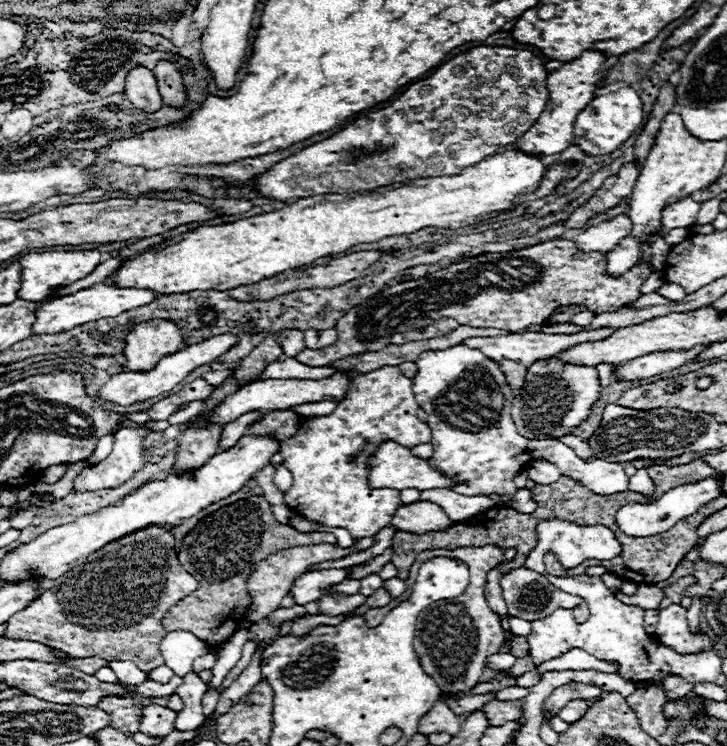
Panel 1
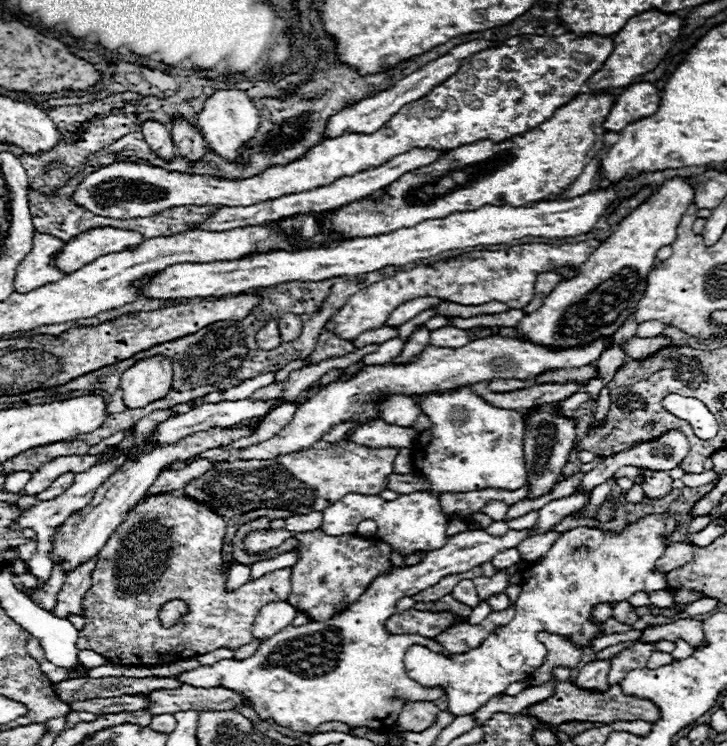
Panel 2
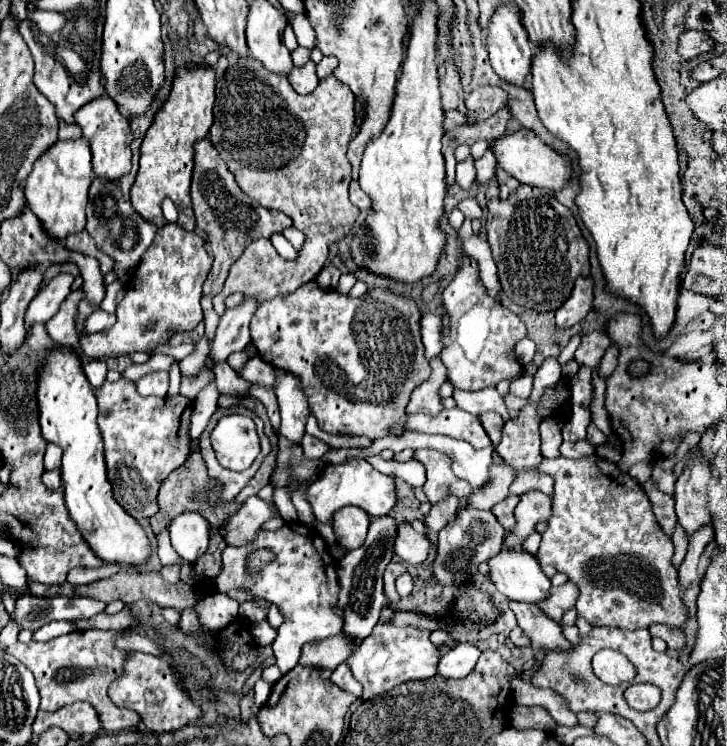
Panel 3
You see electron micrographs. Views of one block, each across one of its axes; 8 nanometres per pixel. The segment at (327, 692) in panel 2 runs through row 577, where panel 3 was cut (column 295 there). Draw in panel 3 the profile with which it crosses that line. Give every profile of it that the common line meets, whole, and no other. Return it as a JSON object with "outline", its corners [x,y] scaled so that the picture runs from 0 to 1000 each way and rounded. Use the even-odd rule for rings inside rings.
{"outline":[[[380,496],[380,501],[382,501],[382,517],[377,520],[377,525],[382,531],[385,555],[388,555],[388,566],[380,582],[391,584],[404,595],[413,595],[418,582],[402,582],[402,579],[418,579],[418,568],[426,555],[424,539],[413,523],[413,512],[407,504],[391,496]]]}

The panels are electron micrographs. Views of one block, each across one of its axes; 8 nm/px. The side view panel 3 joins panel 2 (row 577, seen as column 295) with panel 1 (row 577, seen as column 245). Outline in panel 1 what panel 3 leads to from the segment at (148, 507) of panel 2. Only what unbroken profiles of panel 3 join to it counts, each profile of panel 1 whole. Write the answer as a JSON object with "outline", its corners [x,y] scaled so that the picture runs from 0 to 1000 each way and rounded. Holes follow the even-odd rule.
{"outline":[[[204,705],[146,729],[146,735],[127,740],[116,756],[72,777],[69,791],[33,815],[33,820],[22,820],[22,826],[11,831],[8,853],[55,861],[88,877],[91,874],[99,882],[138,879],[143,885],[179,885],[204,903],[226,890],[217,871],[223,855],[228,853],[228,845],[223,842],[226,823],[270,788],[270,777],[253,767],[242,751],[242,724],[234,716],[234,705]],[[509,718],[509,721],[492,724],[492,727],[490,727],[487,732],[481,732],[479,737],[476,737],[476,735],[462,735],[462,732],[457,732],[457,729],[413,732],[413,735],[396,735],[396,737],[391,737],[391,740],[377,743],[377,745],[374,745],[374,748],[369,748],[369,751],[360,751],[360,753],[352,759],[349,769],[344,772],[347,815],[341,815],[341,826],[338,826],[338,831],[352,834],[352,831],[366,828],[366,826],[369,826],[369,823],[374,823],[377,818],[382,818],[382,815],[385,815],[385,807],[388,807],[388,802],[396,796],[396,791],[399,791],[399,786],[402,786],[404,775],[407,775],[407,772],[413,772],[413,769],[421,764],[421,759],[435,756],[435,753],[443,753],[443,751],[473,748],[473,745],[479,745],[479,743],[484,743],[484,740],[503,737],[503,735],[509,735],[512,729],[514,729],[514,721]]]}

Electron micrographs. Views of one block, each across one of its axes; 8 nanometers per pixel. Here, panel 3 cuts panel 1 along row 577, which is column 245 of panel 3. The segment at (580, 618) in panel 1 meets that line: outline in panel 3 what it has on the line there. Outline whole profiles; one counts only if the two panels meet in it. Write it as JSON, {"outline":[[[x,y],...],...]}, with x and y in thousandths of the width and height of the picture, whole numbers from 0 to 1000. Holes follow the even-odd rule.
{"outline":[[[347,665],[341,668],[333,681],[314,694],[311,710],[308,710],[308,724],[311,729],[319,732],[336,732],[338,727],[344,727],[352,716],[352,710],[371,694],[385,692],[382,681],[366,670],[360,670],[358,665]]]}

